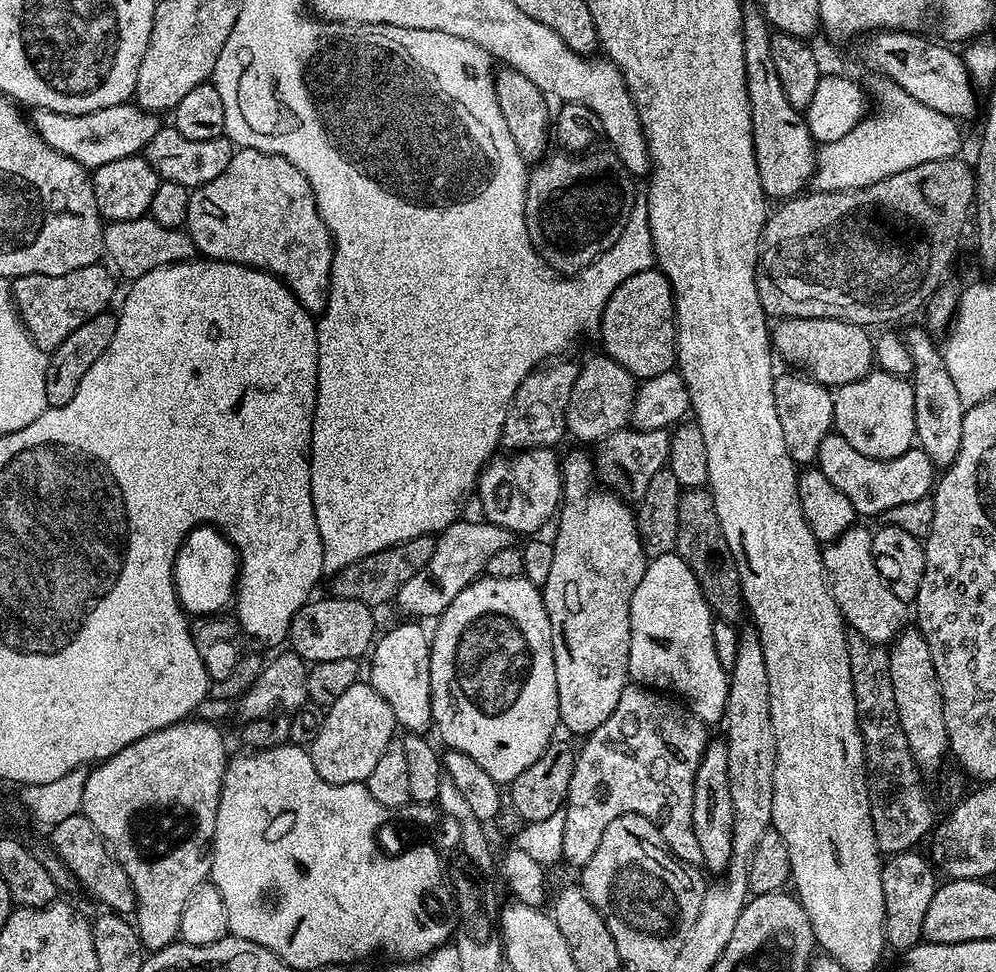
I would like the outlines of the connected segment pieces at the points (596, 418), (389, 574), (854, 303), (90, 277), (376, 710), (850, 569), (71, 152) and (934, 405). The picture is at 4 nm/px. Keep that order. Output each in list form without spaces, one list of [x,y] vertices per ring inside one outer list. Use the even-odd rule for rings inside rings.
[[[607,354],[599,355],[592,356],[584,365],[579,365],[567,414],[567,431],[580,440],[592,440],[591,442],[605,440],[610,434],[629,427],[634,416],[638,387],[636,377],[618,366],[618,362],[614,362]]]
[[[419,536],[405,544],[390,546],[386,550],[378,550],[378,554],[370,554],[358,562],[354,562],[348,568],[343,568],[340,572],[331,577],[331,595],[338,600],[353,600],[362,602],[367,608],[379,609],[379,604],[395,601],[398,590],[430,562],[430,557],[434,554],[436,536]]]
[[[953,158],[951,160],[935,160],[934,162],[922,162],[918,166],[910,166],[910,170],[902,170],[898,174],[890,174],[890,178],[882,178],[878,182],[874,182],[870,186],[865,188],[848,188],[844,192],[822,192],[819,190],[809,191],[807,194],[801,194],[799,196],[793,196],[781,203],[780,208],[771,213],[768,217],[768,221],[764,224],[764,233],[760,239],[760,257],[756,263],[756,285],[758,286],[758,298],[762,302],[762,310],[765,316],[769,318],[785,318],[790,319],[838,319],[845,320],[848,323],[860,324],[863,326],[871,326],[870,324],[884,324],[880,326],[888,326],[891,320],[900,320],[903,316],[908,316],[911,312],[916,312],[927,305],[930,297],[936,293],[937,288],[941,287],[945,283],[944,275],[948,272],[948,267],[952,264],[952,259],[956,256],[956,247],[960,244],[960,235],[964,232],[964,227],[969,227],[970,213],[974,208],[974,201],[976,198],[976,173],[971,163],[963,164],[960,158]]]
[[[103,263],[82,266],[82,270],[70,270],[70,274],[30,274],[18,276],[11,281],[12,302],[24,329],[34,343],[46,354],[51,354],[82,322],[109,311],[108,303],[116,292],[117,277]],[[112,276],[113,277],[112,277]],[[116,279],[116,280],[115,280]]]
[[[358,682],[338,698],[324,713],[322,731],[310,745],[314,770],[331,784],[359,784],[367,781],[370,770],[382,758],[382,750],[397,735],[398,725],[394,710],[374,690],[371,683]]]
[[[850,527],[837,540],[823,545],[824,575],[845,625],[871,644],[888,646],[909,623],[910,608],[902,598],[894,598],[890,586],[882,582],[882,574],[878,574],[878,566],[872,557],[873,529],[860,527]]]
[[[132,102],[106,106],[102,110],[77,116],[58,114],[45,108],[35,109],[31,115],[32,127],[49,146],[74,158],[74,162],[89,170],[106,166],[106,162],[118,162],[118,158],[130,158],[143,153],[150,138],[154,138],[162,126],[161,117],[157,113],[146,112]]]
[[[927,327],[903,329],[904,345],[910,350],[912,375],[910,383],[914,390],[914,426],[916,444],[930,458],[937,469],[950,467],[962,446],[962,422],[966,406],[958,398],[958,390],[946,370],[944,353],[932,342],[933,335]]]

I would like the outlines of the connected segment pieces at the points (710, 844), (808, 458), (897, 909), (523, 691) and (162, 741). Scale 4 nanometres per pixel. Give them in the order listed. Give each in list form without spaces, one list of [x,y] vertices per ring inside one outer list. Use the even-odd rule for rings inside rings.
[[[709,739],[698,762],[698,774],[694,774],[692,821],[694,838],[698,838],[698,847],[702,849],[703,867],[709,873],[722,874],[728,868],[734,850],[734,802],[730,798],[728,745],[723,739]]]
[[[780,376],[772,381],[774,406],[778,410],[778,422],[782,422],[782,434],[786,438],[786,450],[797,465],[808,466],[815,461],[822,438],[833,431],[833,393],[818,381],[804,376]]]
[[[916,850],[897,852],[883,861],[884,938],[889,949],[907,950],[921,943],[926,910],[930,910],[930,902],[934,902],[938,887],[937,873],[933,865],[925,857],[924,861],[918,853]]]
[[[481,575],[461,590],[435,624],[436,632],[434,628],[430,636],[430,690],[435,731],[440,731],[451,751],[470,754],[496,784],[511,785],[522,770],[542,758],[542,750],[552,743],[560,724],[552,631],[544,593],[524,575],[518,578]]]
[[[196,719],[179,720],[176,724],[166,726],[162,730],[154,730],[150,734],[146,734],[146,738],[138,738],[138,742],[130,742],[130,746],[118,750],[118,754],[114,754],[110,759],[99,761],[89,771],[86,778],[85,790],[82,791],[80,812],[92,823],[94,830],[98,830],[98,834],[104,839],[105,844],[107,844],[109,852],[111,852],[113,858],[122,866],[122,870],[126,870],[126,874],[130,878],[134,894],[136,895],[136,911],[134,913],[136,932],[140,936],[140,943],[148,950],[165,948],[167,944],[173,943],[179,937],[182,910],[186,910],[186,898],[190,898],[190,894],[194,894],[196,887],[205,883],[210,876],[212,835],[216,832],[218,802],[220,801],[220,791],[222,790],[224,775],[228,769],[230,751],[228,752],[227,746],[224,745],[223,734],[214,725],[207,724],[204,720]]]

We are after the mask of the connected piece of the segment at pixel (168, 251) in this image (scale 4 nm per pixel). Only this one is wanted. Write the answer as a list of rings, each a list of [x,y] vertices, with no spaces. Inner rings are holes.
[[[149,215],[139,216],[133,220],[114,220],[105,223],[104,256],[112,259],[111,267],[121,277],[124,275],[125,281],[131,282],[142,278],[142,274],[150,274],[150,270],[158,270],[158,266],[185,264],[196,255],[194,242],[184,228],[163,228]]]

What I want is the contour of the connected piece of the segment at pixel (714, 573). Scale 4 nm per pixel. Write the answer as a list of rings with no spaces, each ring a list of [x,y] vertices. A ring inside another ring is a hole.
[[[689,489],[681,493],[678,506],[678,538],[674,550],[690,566],[713,613],[728,623],[737,623],[746,610],[740,575],[736,570],[735,553],[730,550],[729,543],[722,534],[709,489]]]

